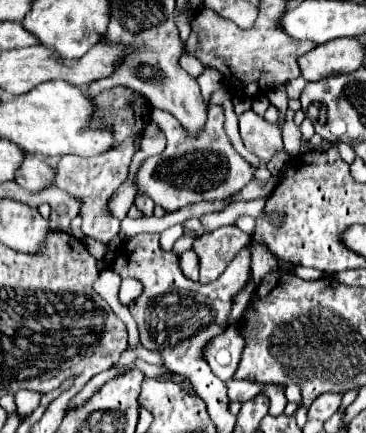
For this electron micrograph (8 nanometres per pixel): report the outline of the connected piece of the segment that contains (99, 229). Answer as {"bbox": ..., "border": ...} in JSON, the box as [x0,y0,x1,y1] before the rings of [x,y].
{"bbox":[55,137,141,243],"border":[[[131,137],[131,139],[125,139],[117,147],[109,149],[107,153],[101,153],[97,157],[75,157],[75,155],[61,157],[61,161],[57,165],[55,185],[69,191],[71,195],[75,195],[83,201],[83,205],[81,205],[81,215],[83,215],[81,229],[87,237],[95,237],[103,243],[109,243],[109,239],[113,239],[119,233],[119,221],[107,213],[107,201],[119,189],[119,185],[127,179],[131,159],[133,159],[135,151],[139,149],[139,143],[141,143],[139,139]]]}

